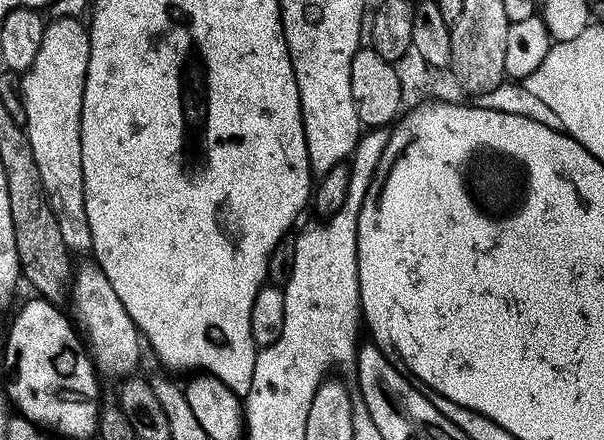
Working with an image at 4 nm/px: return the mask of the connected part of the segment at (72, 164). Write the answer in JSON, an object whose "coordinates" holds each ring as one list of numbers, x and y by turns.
{"coordinates":[[60,16,52,19,43,29,41,50,33,58,33,64,21,76,21,95,25,106,25,131,29,146,33,146,33,162,37,162,37,171,41,174,41,186,47,195,53,218,57,218,57,227,61,229,61,238,72,253,91,252,91,231,85,214,85,182,81,170,81,106,83,105,83,87,89,66,91,53,91,34,82,19,73,16]]}

